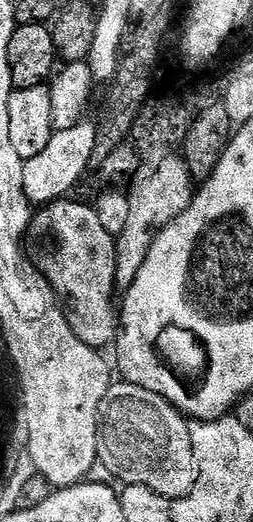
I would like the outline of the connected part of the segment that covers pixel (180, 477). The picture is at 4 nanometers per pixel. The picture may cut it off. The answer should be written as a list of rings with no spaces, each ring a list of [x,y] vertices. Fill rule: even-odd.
[[[110,383],[103,402],[97,411],[97,458],[122,485],[147,486],[155,494],[166,498],[180,498],[193,487],[195,465],[193,447],[189,438],[190,421],[171,402],[138,384]]]

